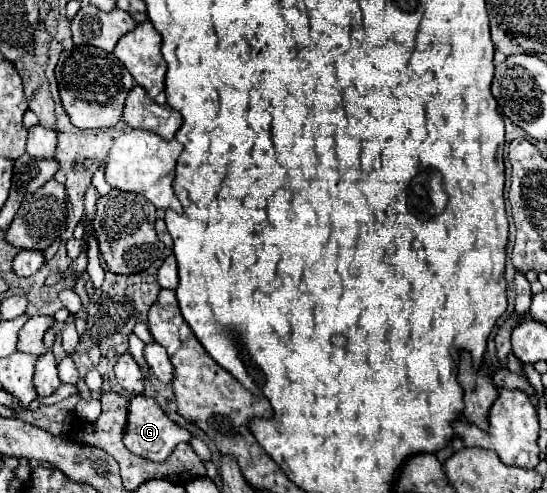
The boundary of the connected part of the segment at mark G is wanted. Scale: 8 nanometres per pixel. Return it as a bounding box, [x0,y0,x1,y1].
[125,395,193,461]

